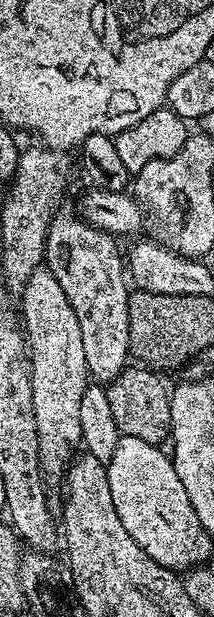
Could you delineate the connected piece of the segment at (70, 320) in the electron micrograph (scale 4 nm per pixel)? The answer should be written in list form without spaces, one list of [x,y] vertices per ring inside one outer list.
[[[43,266],[35,270],[20,293],[20,324],[24,329],[32,374],[32,406],[38,435],[38,457],[47,477],[61,477],[71,463],[70,451],[81,441],[80,398],[88,383],[84,342],[80,338],[80,322],[68,294],[60,282]]]

